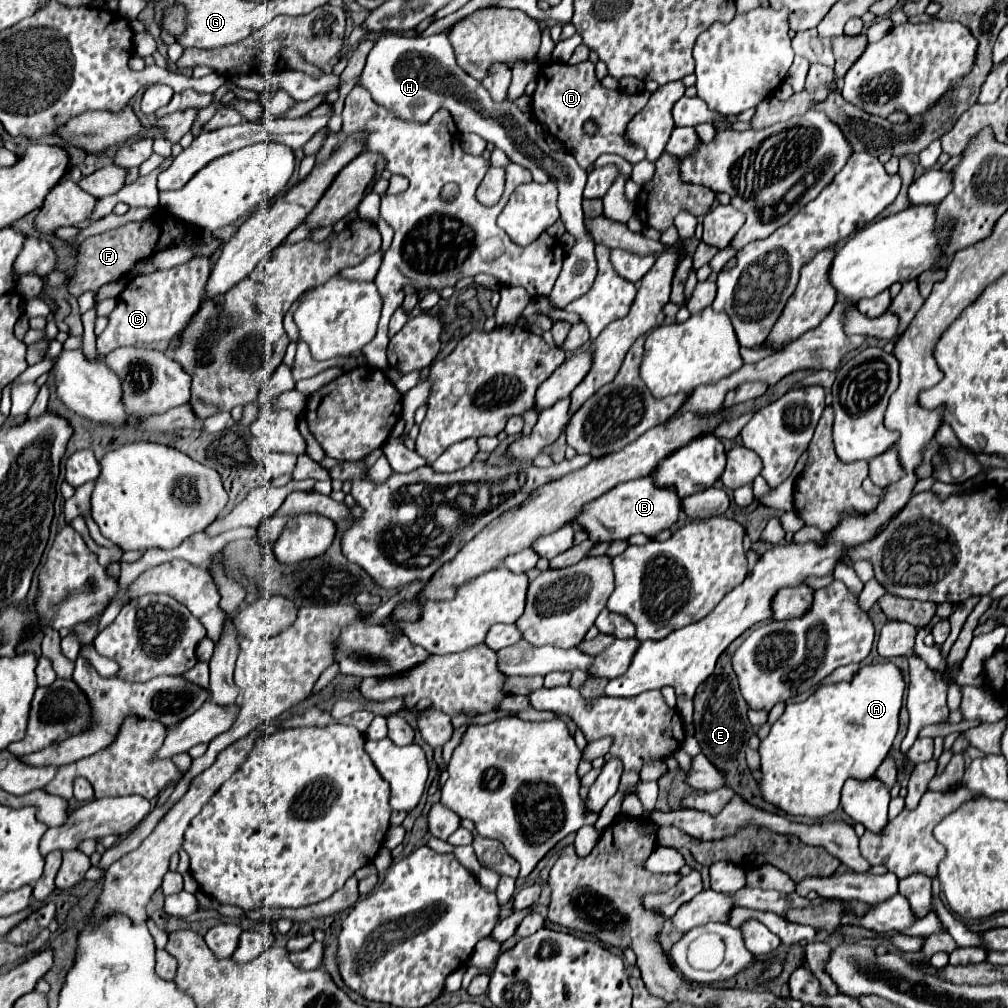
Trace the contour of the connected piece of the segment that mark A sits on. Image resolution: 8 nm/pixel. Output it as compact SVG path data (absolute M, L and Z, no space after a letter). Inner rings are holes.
M882 663L862 667L850 683L842 681L836 685L822 685L804 703L786 705L786 711L772 725L768 737L764 737L758 747L762 771L762 779L758 781L760 797L766 803L776 805L786 815L818 819L834 813L840 807L838 799L844 781L848 777L868 779L888 755L898 731L898 713L904 689L906 681L902 671L892 663Z

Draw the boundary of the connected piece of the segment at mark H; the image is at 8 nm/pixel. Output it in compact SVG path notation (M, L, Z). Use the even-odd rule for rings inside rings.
M380 35L376 39L374 49L368 55L366 67L360 77L360 85L372 93L376 103L394 111L402 119L414 119L424 123L438 109L446 109L454 117L454 123L460 133L476 133L482 139L494 143L508 155L512 163L526 167L534 175L536 183L556 183L560 217L566 225L566 231L572 233L578 241L564 259L562 273L556 279L556 285L548 295L548 301L554 309L564 309L570 301L582 297L592 287L598 267L594 257L594 243L586 233L582 213L582 191L588 173L576 163L576 159L572 159L570 153L552 151L548 147L546 139L536 131L536 119L532 113L522 113L514 101L492 101L490 93L482 87L482 83L472 79L458 67L448 35Z

